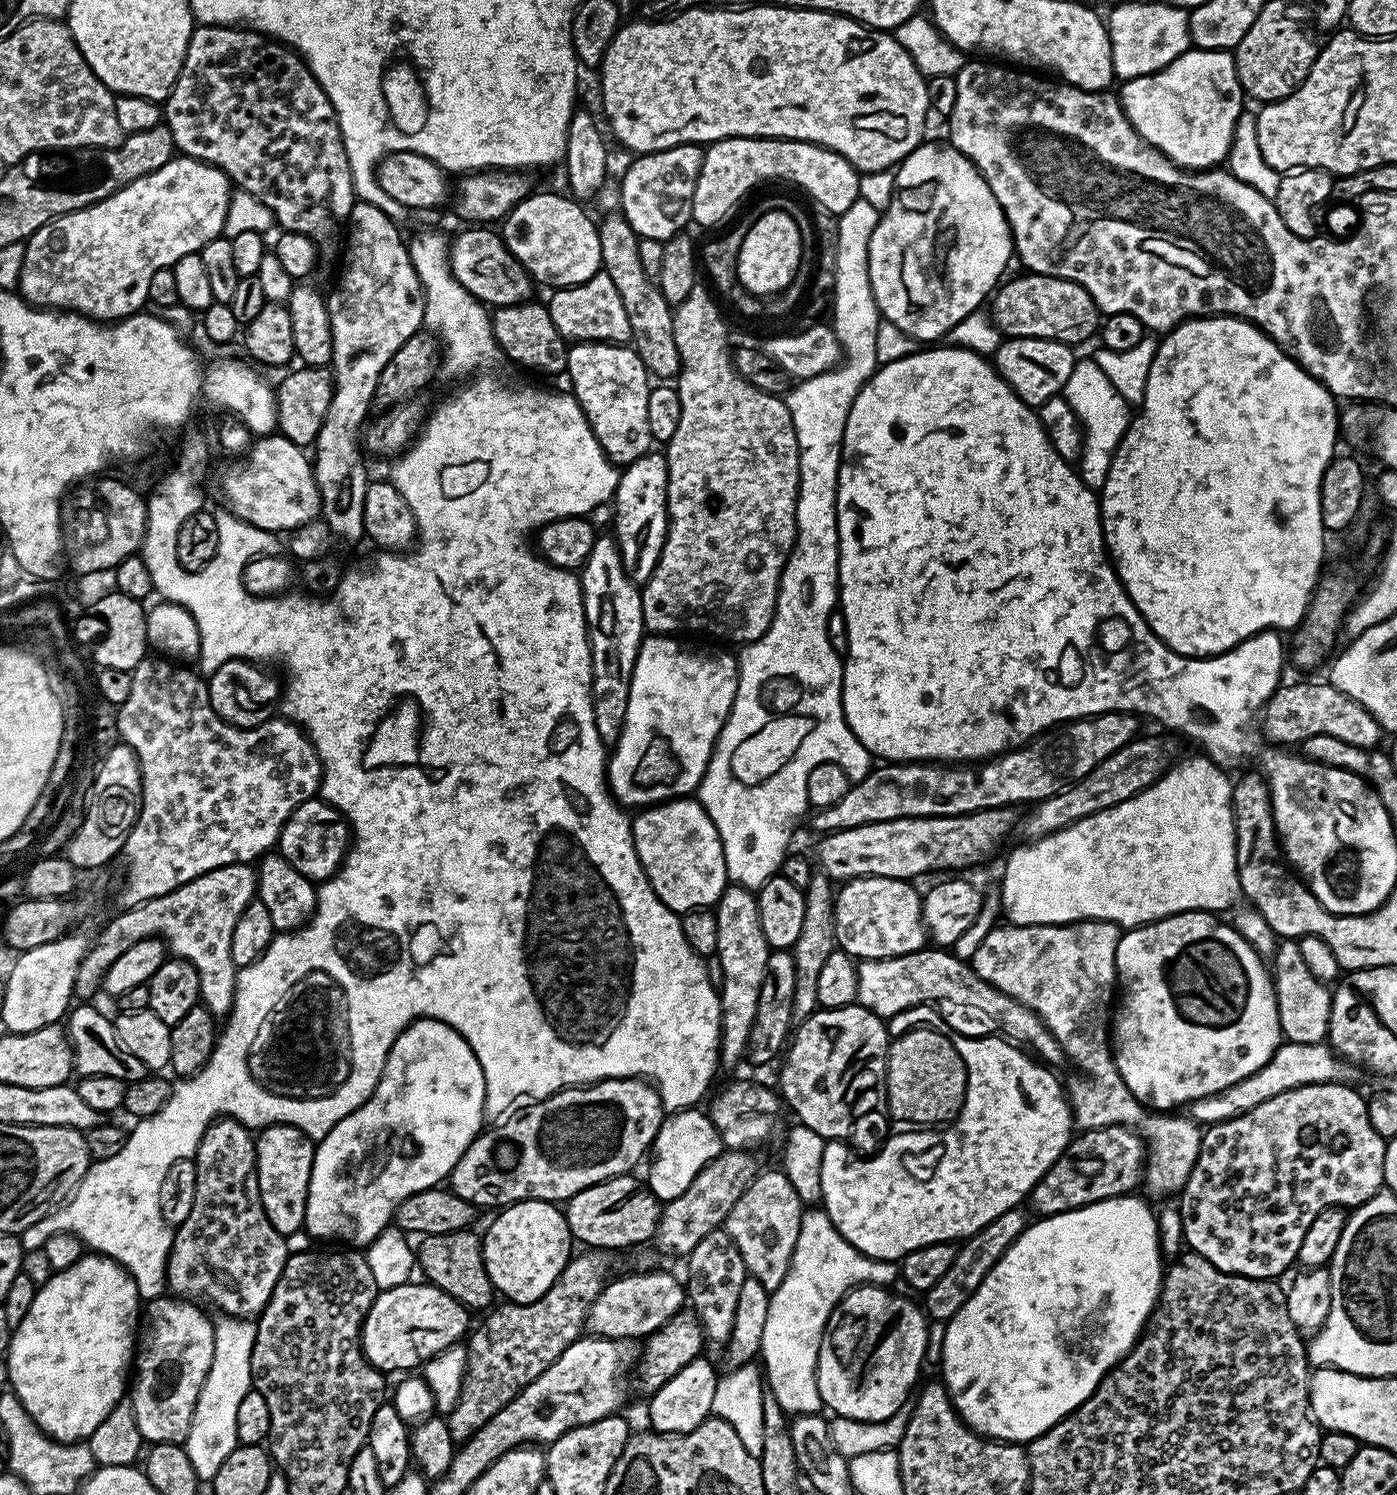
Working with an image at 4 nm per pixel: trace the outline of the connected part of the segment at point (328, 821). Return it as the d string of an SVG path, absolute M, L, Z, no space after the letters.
M313 798L302 802L302 806L286 818L280 831L278 852L286 858L286 862L290 862L290 866L294 866L294 870L298 870L298 874L313 882L323 882L331 880L340 869L348 856L351 842L352 830L345 816L323 798Z

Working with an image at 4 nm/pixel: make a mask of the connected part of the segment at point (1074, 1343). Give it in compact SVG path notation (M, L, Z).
M1125 1194L1029 1223L1024 1232L1018 1234L1016 1241L1006 1250L1006 1254L1002 1254L998 1262L994 1262L986 1278L982 1278L978 1290L974 1290L974 1294L970 1294L970 1298L962 1302L962 1310L958 1310L958 1314L954 1314L954 1318L950 1318L943 1325L944 1341L940 1344L940 1368L944 1371L942 1383L948 1390L948 1396L956 1408L956 1413L964 1419L964 1423L972 1431L990 1440L1027 1445L1028 1441L1038 1438L1043 1432L1053 1428L1059 1420L1065 1420L1075 1408L1082 1406L1082 1402L1086 1402L1086 1398L1094 1394L1094 1390L1100 1385L1106 1373L1115 1368L1136 1345L1141 1332L1152 1319L1152 1311L1160 1299L1160 1289L1166 1271L1166 1264L1160 1251L1158 1216L1155 1211L1152 1213L1151 1206L1147 1204L1149 1201L1144 1200L1139 1200L1136 1194Z

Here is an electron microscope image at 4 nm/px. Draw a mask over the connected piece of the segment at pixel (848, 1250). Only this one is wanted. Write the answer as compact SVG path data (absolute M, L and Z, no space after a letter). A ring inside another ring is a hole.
M809 1207L802 1214L798 1230L798 1242L790 1258L790 1270L782 1278L782 1286L768 1297L770 1310L766 1310L766 1327L762 1330L762 1346L759 1359L764 1360L764 1372L768 1382L760 1373L759 1363L749 1362L731 1367L728 1373L716 1381L712 1416L722 1422L730 1422L738 1433L742 1446L750 1454L762 1455L763 1444L763 1392L767 1388L778 1400L778 1405L787 1414L819 1413L822 1405L818 1394L816 1367L818 1350L830 1314L842 1302L847 1292L866 1284L892 1286L897 1283L898 1268L893 1261L875 1260L862 1250L850 1246L842 1234L830 1222L823 1207Z

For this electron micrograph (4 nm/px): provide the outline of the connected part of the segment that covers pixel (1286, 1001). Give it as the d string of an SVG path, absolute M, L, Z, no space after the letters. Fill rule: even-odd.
M1281 939L1270 957L1270 975L1276 991L1281 1037L1289 1044L1323 1044L1328 1038L1333 989L1307 968L1295 940Z

